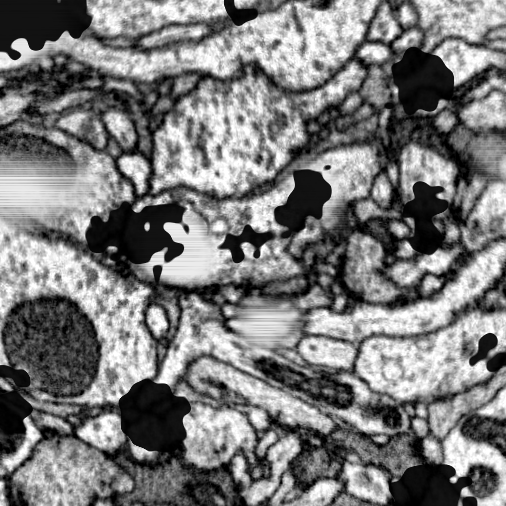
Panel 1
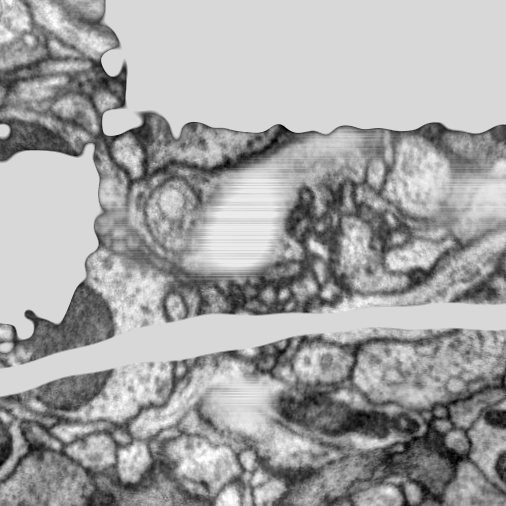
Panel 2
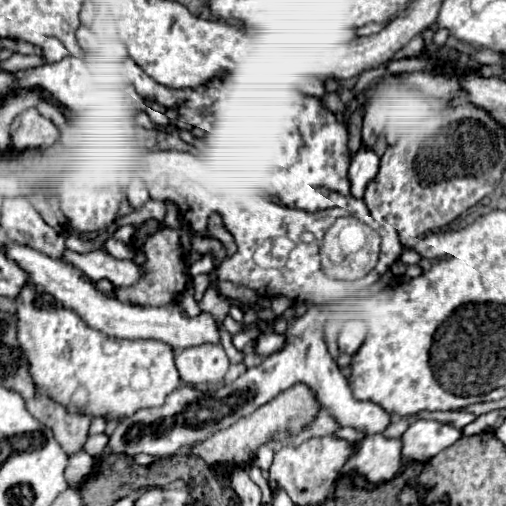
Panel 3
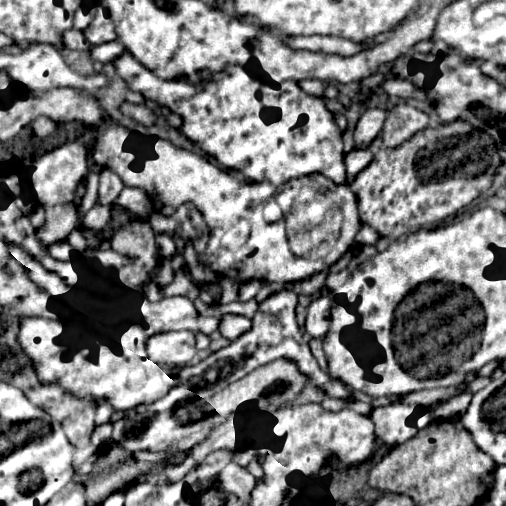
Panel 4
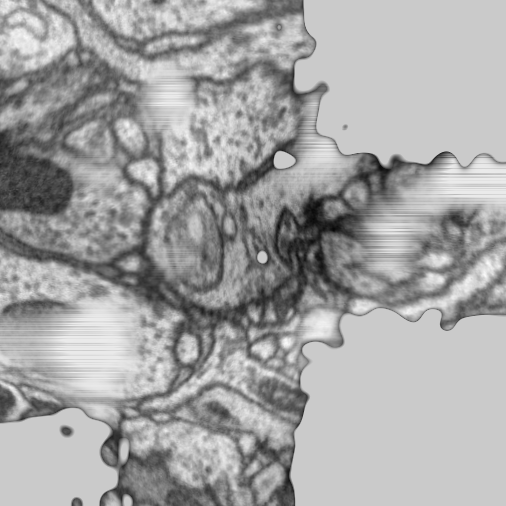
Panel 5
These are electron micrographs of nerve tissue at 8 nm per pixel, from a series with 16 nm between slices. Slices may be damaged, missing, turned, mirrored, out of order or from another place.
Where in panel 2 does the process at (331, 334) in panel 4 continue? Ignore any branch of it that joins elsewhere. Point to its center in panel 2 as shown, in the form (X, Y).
(106, 329)

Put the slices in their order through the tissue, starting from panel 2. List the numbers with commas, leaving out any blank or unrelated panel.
2, 3, 1, 5, 4

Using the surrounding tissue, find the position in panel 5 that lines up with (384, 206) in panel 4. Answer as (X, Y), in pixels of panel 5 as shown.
(107, 230)

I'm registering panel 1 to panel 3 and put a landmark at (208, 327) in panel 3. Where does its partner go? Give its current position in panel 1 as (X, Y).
(319, 321)

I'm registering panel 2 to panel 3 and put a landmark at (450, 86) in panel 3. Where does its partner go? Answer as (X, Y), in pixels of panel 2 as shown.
(25, 89)

